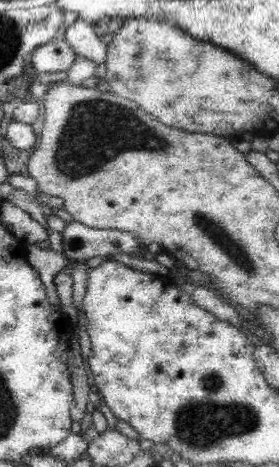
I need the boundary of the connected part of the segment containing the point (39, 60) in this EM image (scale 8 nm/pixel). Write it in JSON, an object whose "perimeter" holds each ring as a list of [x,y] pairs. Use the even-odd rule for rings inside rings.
{"perimeter":[[[58,37],[38,46],[31,53],[34,74],[66,71],[72,63],[74,50]]]}

